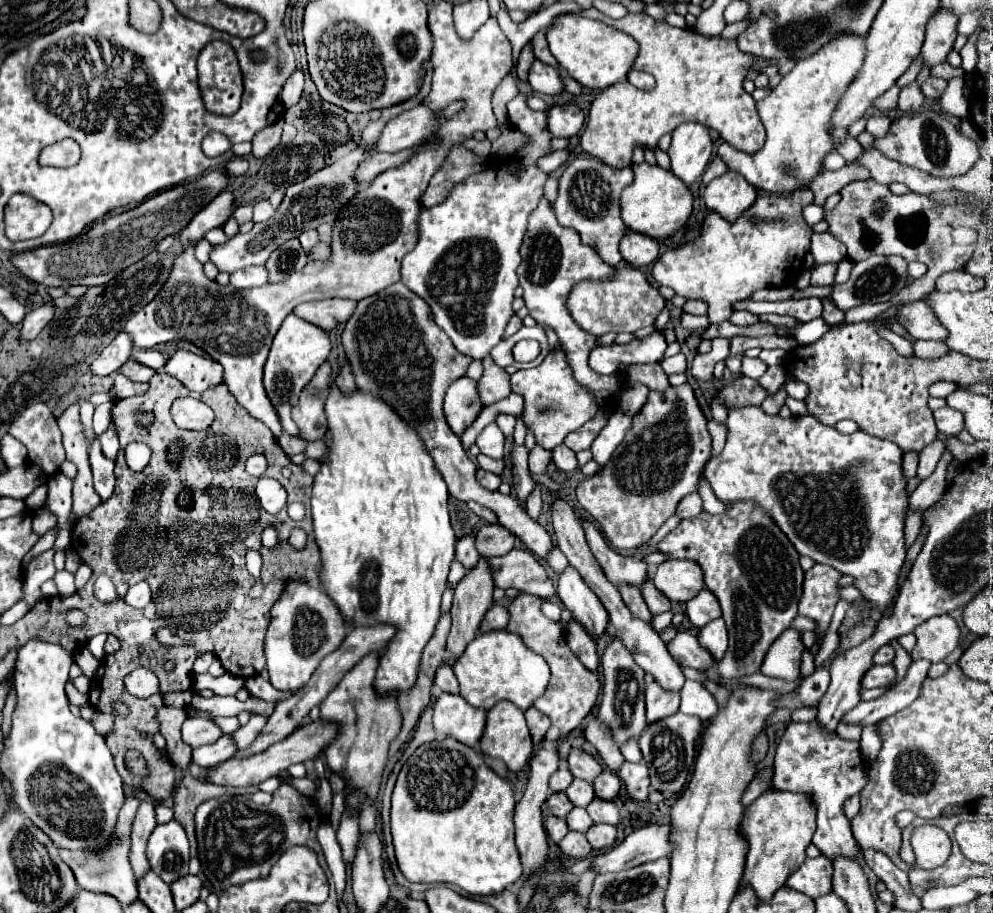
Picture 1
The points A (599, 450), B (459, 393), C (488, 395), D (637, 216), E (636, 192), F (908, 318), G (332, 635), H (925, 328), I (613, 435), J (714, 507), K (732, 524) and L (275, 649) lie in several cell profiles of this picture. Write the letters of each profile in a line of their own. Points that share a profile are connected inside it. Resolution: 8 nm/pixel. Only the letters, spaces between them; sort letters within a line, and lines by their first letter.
A I
B
C
D E
F H
G L
J
K

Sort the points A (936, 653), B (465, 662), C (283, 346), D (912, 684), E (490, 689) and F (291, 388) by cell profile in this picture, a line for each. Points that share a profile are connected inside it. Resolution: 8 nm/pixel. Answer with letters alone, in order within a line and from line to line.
A
B E
C F
D

